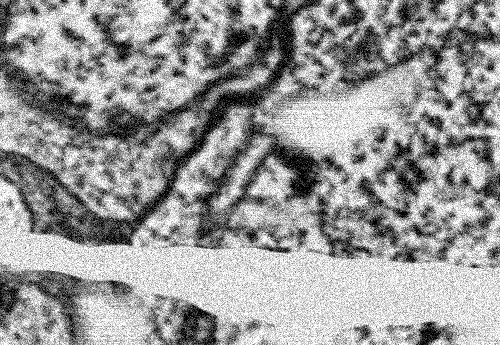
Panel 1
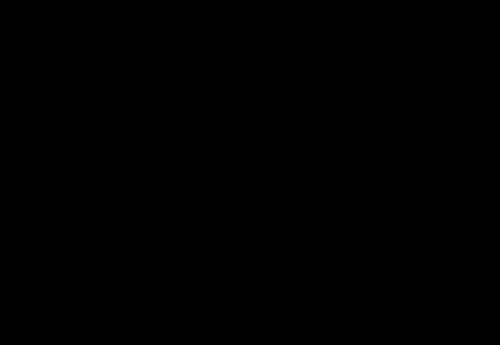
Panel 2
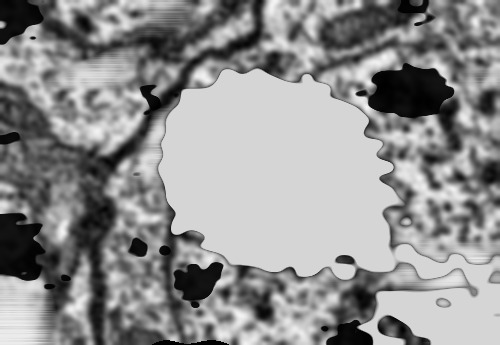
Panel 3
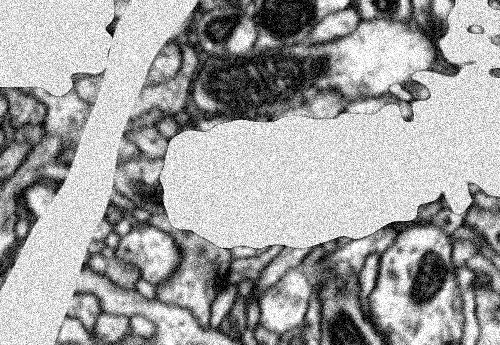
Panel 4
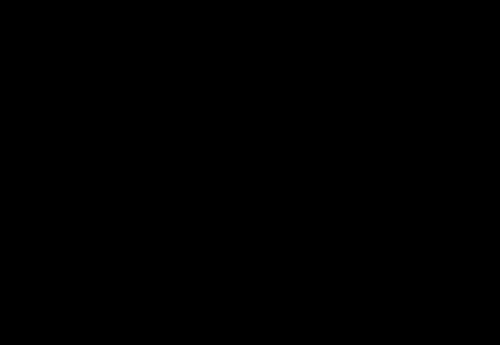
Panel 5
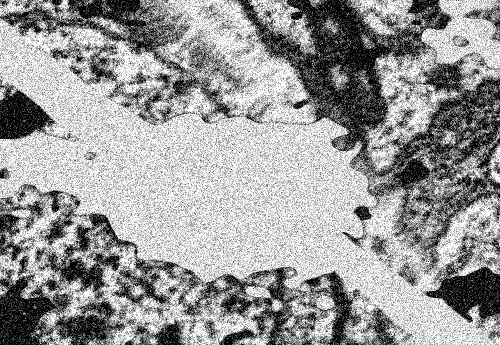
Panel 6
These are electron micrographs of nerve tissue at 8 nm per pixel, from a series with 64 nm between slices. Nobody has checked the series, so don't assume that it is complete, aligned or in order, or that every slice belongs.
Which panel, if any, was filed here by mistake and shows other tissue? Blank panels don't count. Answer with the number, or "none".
4

